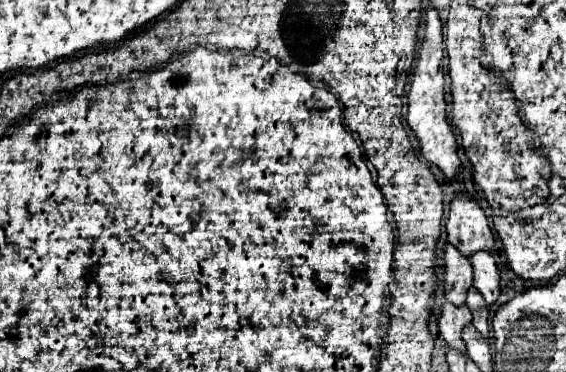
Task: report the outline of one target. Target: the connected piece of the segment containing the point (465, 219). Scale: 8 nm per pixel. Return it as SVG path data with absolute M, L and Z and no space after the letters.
M456 195L450 203L446 221L448 243L454 245L464 257L472 257L476 251L494 251L494 237L484 211L468 195Z

